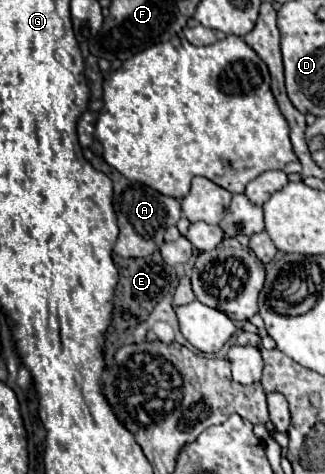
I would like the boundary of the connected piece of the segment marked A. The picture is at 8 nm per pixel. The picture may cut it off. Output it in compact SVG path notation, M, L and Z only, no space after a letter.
M93 157L91 165L99 171L103 171L111 181L113 181L113 189L115 189L115 197L113 197L113 207L117 213L117 221L119 221L119 237L115 241L115 253L121 257L147 257L151 253L155 253L161 243L163 243L163 233L167 227L175 225L181 217L181 205L177 199L161 195L159 191L129 181L125 179L117 169L113 169L111 165L107 165L101 157Z

